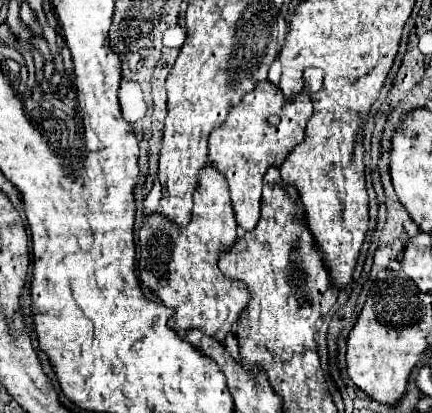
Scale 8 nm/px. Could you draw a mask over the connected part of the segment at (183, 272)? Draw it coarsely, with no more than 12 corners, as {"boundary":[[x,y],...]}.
{"boundary":[[204,167],[188,227],[140,227],[140,283],[170,327],[224,343],[248,305],[218,269],[236,241],[228,183]]}

